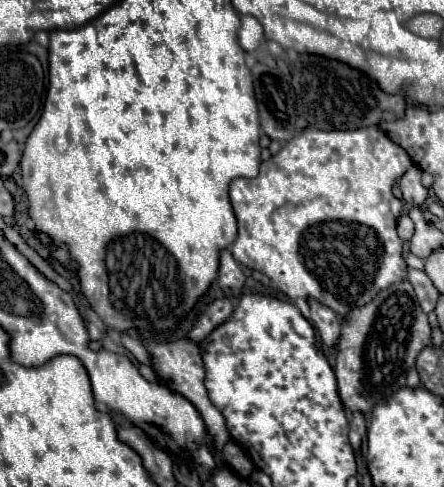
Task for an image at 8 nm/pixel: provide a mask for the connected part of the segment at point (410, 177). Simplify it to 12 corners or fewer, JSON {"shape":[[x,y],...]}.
{"shape":[[411,167],[399,179],[403,199],[421,207],[427,189],[421,185],[421,171]]}

